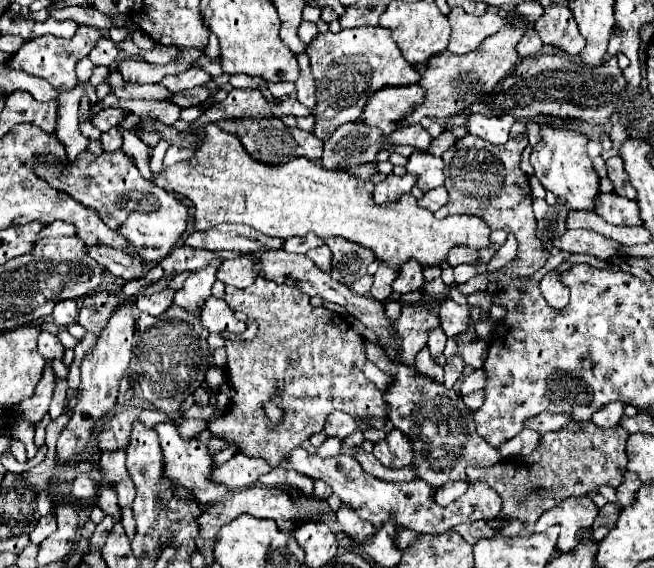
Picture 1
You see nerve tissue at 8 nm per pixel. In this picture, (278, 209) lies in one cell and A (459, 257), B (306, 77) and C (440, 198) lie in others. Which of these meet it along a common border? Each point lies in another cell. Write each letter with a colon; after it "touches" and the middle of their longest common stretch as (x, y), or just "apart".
A: touches (460, 246)
B: apart
C: touches (423, 207)

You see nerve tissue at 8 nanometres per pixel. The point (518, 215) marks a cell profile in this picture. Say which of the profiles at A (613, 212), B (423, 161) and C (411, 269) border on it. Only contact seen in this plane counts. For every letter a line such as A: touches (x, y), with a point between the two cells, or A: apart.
A: apart
B: touches (443, 170)
C: apart

